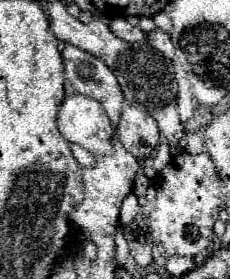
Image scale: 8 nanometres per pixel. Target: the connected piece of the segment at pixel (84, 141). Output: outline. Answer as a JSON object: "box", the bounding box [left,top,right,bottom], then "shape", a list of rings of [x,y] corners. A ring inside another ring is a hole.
{"box":[57,95,111,153],"shape":[[[65,95],[57,113],[57,129],[69,141],[91,153],[109,153],[111,127],[99,101],[89,95]]]}

